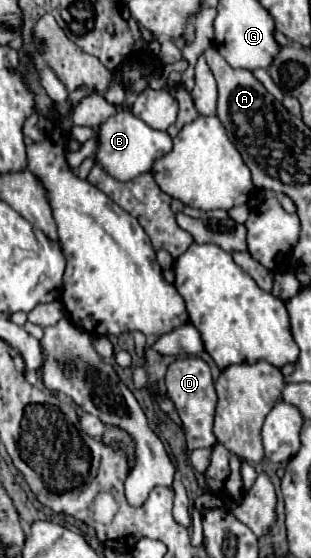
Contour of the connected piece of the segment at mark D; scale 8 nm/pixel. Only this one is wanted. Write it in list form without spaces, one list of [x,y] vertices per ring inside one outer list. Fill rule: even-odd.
[[[194,356],[178,358],[168,366],[166,386],[168,386],[168,396],[174,402],[176,412],[182,420],[182,430],[186,436],[188,450],[214,446],[216,438],[212,432],[212,418],[214,418],[214,408],[216,408],[216,390],[214,390],[210,366],[202,358],[194,358]]]

